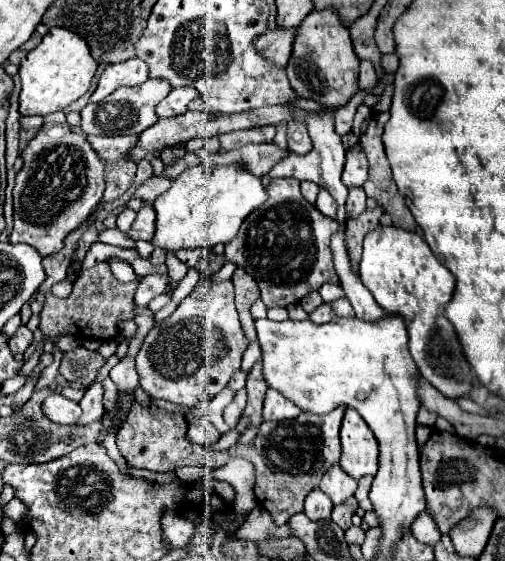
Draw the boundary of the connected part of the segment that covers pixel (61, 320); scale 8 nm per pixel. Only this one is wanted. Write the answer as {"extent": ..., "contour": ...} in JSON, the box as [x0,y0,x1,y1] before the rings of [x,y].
{"extent":[40,262,142,342],"contour":[[[100,262],[94,268],[86,268],[80,272],[78,280],[74,282],[72,294],[64,300],[46,294],[46,304],[40,312],[40,330],[56,342],[64,334],[76,334],[76,336],[94,336],[98,340],[110,340],[116,338],[120,332],[120,322],[132,320],[136,316],[136,302],[134,294],[140,284],[142,276],[136,280],[122,284],[114,278],[108,262]]]}

